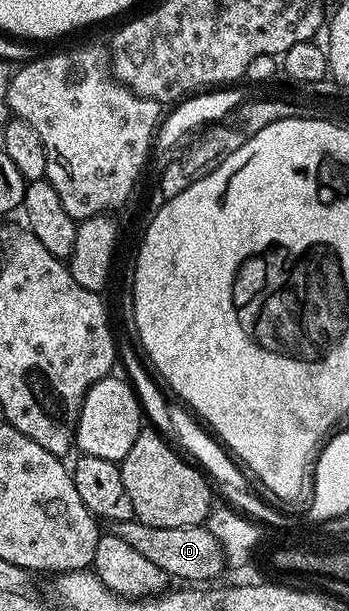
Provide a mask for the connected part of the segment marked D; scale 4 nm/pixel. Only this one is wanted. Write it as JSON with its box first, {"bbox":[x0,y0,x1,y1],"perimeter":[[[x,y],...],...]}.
{"bbox":[115,519,227,585],"perimeter":[[[128,519],[116,524],[115,534],[128,541],[147,561],[159,565],[163,573],[169,575],[170,580],[185,579],[189,585],[205,585],[210,581],[217,581],[227,570],[226,550],[222,540],[208,526],[184,527],[183,529],[159,529],[151,525],[143,525],[137,519]]]}

